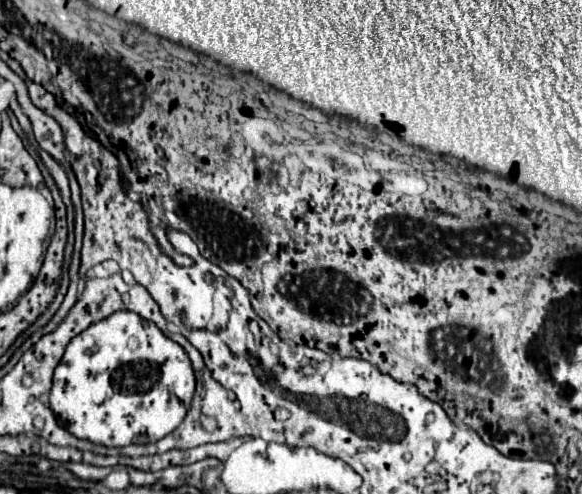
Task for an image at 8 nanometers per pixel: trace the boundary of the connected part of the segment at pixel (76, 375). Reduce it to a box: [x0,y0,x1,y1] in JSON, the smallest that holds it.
[49,311,195,447]

